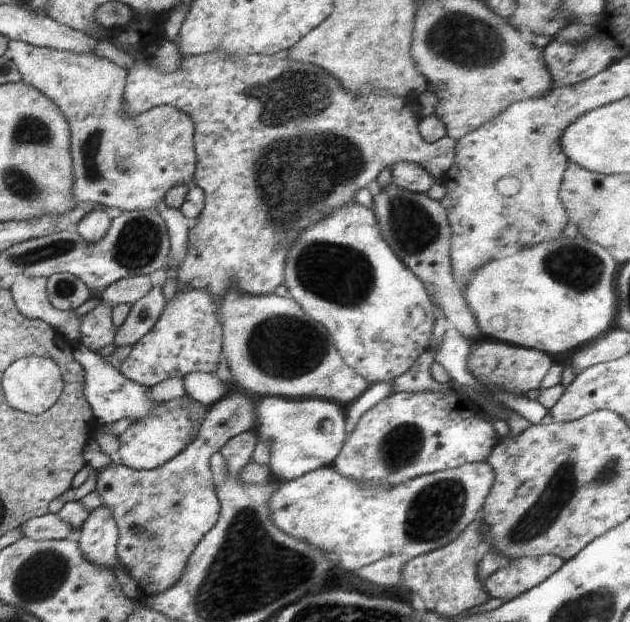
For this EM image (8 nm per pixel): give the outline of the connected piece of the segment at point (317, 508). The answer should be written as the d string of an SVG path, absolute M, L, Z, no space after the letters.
M487 461L466 462L411 479L395 488L366 488L353 479L343 478L330 465L282 482L270 496L267 510L278 529L320 549L333 565L346 571L358 571L390 554L399 553L411 560L453 542L482 511L494 482L495 471Z

